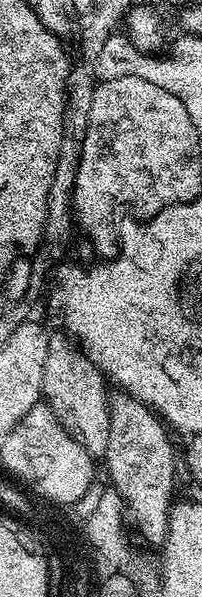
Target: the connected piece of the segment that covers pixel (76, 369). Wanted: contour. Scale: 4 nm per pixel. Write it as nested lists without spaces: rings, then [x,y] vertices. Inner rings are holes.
[[[54,336],[49,343],[47,351],[47,363],[43,367],[43,387],[41,396],[44,404],[49,406],[49,410],[57,416],[58,423],[68,431],[72,437],[83,446],[95,459],[104,458],[107,451],[108,435],[108,407],[110,392],[105,391],[107,378],[100,369],[94,365],[93,360],[89,358],[68,336]]]

